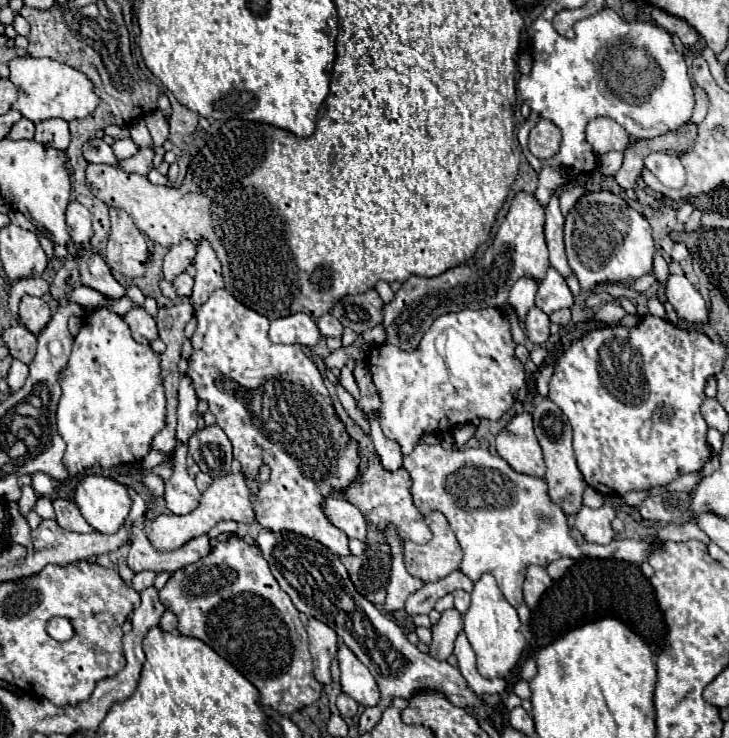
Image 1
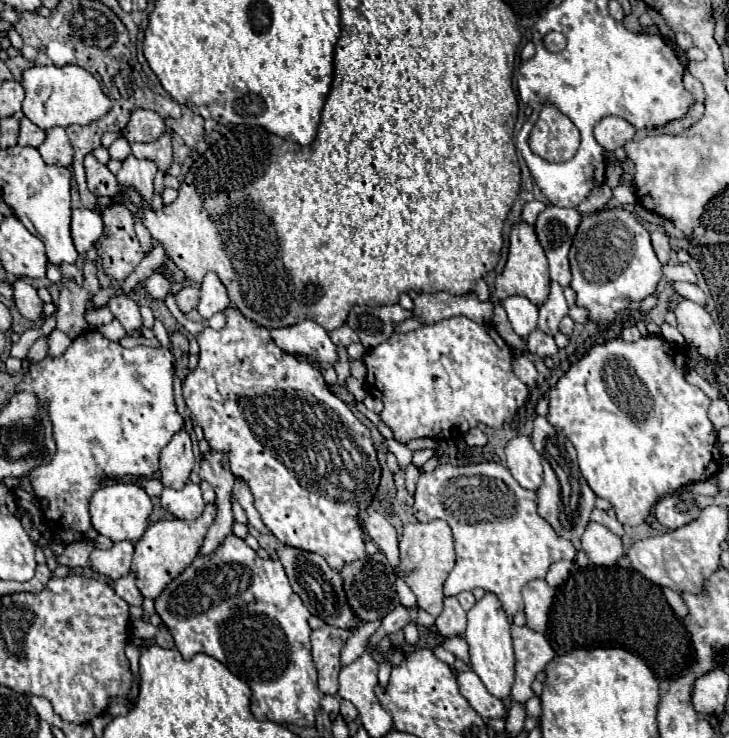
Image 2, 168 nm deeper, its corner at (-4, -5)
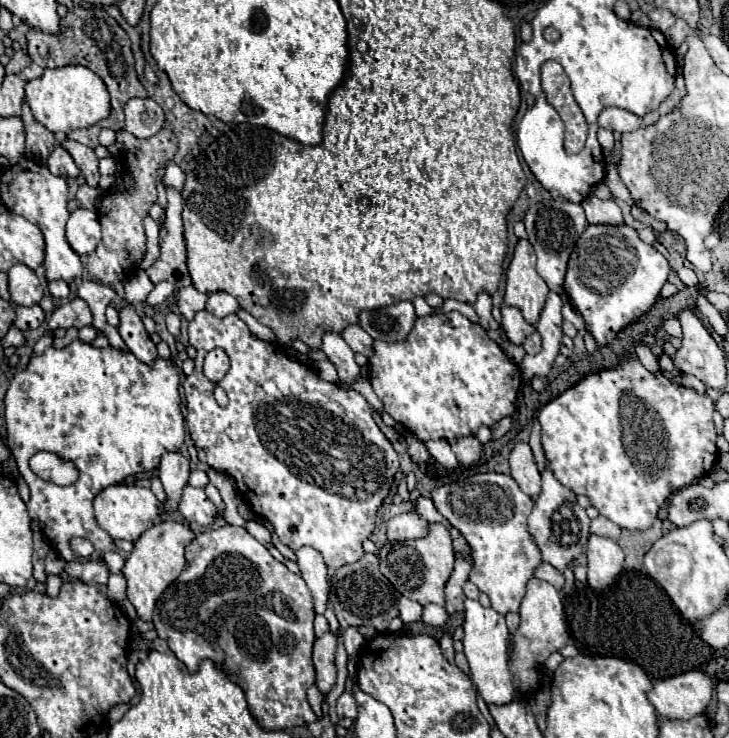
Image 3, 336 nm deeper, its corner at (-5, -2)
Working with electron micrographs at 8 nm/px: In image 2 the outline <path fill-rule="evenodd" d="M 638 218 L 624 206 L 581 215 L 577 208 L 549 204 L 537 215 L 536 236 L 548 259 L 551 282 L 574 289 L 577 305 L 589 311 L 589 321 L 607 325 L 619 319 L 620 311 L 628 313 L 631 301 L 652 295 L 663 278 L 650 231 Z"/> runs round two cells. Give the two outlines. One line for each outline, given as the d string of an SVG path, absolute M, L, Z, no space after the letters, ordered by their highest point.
M549 204L535 221L536 236L548 259L551 282L559 283L562 288L572 282L569 249L581 220L577 208Z
M624 206L621 207L613 207L613 208L603 208L598 211L594 211L594 213L590 213L590 215L582 215L582 220L580 221L579 226L577 227L577 231L575 233L575 238L573 240L571 249L569 249L569 264L571 268L572 282L569 287L572 287L576 293L576 303L579 307L585 307L587 311L589 311L589 321L596 321L600 325L607 325L610 322L613 322L619 319L620 311L624 311L628 313L628 306L631 301L643 301L645 297L648 295L652 295L657 289L657 284L660 279L663 277L662 269L661 269L661 261L658 260L658 256L654 251L654 247L652 245L652 240L650 237L650 231L642 225L642 223L638 220L638 216L632 210L624 209Z

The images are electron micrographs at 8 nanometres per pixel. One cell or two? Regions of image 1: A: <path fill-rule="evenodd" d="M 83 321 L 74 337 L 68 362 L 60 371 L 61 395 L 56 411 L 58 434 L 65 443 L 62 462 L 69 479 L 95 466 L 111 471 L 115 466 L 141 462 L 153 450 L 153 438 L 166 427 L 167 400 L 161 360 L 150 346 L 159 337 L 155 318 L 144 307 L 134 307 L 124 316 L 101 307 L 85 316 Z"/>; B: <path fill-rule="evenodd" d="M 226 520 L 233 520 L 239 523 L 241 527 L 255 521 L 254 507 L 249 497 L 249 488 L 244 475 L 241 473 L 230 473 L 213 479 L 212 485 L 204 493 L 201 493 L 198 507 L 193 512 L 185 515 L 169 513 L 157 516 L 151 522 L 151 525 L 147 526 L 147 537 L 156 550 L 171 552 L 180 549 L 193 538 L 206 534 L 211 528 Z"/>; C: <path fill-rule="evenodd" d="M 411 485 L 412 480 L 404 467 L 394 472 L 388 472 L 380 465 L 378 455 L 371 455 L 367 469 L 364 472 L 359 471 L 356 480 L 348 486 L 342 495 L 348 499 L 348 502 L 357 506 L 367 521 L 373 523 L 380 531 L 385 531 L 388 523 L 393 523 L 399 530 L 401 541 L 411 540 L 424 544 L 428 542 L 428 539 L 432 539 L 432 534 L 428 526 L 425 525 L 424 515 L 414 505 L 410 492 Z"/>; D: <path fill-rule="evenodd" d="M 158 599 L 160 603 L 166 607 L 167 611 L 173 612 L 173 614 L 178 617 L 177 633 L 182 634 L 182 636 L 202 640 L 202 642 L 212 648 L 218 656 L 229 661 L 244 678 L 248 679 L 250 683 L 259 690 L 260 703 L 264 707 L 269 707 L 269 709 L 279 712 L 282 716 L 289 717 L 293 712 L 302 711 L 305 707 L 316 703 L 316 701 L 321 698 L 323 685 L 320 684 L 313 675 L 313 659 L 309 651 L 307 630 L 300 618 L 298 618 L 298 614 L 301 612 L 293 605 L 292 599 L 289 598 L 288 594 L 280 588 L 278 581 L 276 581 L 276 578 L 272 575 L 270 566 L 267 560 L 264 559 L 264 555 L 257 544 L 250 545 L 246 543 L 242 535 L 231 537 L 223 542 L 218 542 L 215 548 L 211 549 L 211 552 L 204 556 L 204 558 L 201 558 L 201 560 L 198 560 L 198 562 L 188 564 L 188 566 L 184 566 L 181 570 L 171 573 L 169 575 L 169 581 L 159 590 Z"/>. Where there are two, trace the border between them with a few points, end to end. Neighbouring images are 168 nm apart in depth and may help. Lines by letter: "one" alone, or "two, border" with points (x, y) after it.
A: two, border (122, 316), (121, 318), (127, 325), (130, 334), (140, 343), (149, 345)
B: one
C: one
D: one

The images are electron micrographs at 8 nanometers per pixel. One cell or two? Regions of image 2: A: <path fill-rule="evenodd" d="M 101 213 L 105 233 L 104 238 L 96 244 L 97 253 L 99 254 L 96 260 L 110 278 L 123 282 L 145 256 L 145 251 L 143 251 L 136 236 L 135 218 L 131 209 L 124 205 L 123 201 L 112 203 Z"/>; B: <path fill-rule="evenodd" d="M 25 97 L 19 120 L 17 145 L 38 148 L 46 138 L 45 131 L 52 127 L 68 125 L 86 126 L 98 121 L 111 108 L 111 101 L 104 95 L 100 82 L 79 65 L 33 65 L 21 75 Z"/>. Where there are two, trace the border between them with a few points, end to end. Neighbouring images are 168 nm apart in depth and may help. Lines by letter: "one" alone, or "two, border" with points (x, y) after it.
A: one
B: two, border (22, 115), (29, 118), (44, 131)

